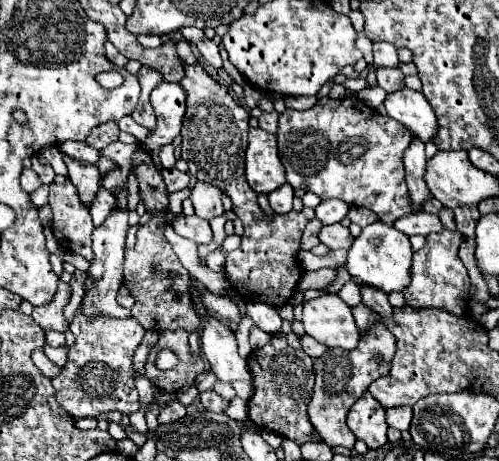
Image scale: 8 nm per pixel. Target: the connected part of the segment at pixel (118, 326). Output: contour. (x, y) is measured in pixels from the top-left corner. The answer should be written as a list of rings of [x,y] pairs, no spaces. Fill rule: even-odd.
[[[77,311],[69,329],[75,335],[75,345],[69,349],[67,363],[61,369],[59,377],[53,379],[57,403],[67,413],[71,413],[75,419],[97,417],[103,411],[119,411],[123,415],[135,413],[139,409],[139,397],[137,397],[137,389],[133,381],[133,351],[145,335],[145,329],[139,325],[139,321],[137,319],[115,319],[109,315],[99,315],[97,319],[93,319],[93,315],[83,315],[83,311]]]

